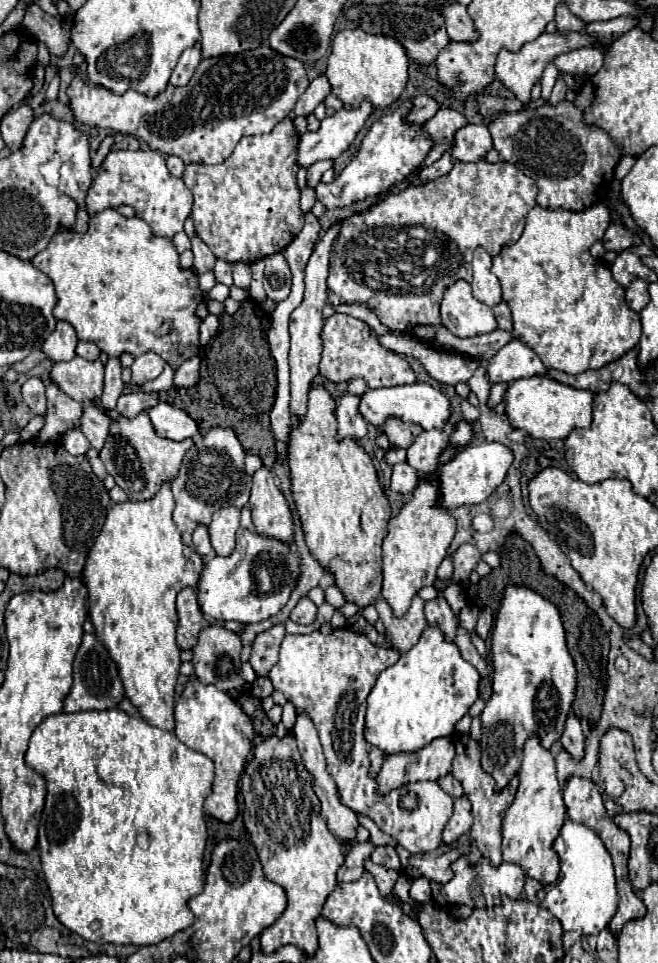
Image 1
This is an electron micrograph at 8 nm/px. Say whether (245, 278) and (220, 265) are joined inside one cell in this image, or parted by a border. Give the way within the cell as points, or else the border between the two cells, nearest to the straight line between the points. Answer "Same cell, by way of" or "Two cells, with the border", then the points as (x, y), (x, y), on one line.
Two cells, with the border (230, 263), (234, 285)

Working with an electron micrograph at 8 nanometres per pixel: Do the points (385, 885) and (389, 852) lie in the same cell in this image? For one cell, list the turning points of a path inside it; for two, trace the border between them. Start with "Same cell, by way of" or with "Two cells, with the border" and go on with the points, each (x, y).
Two cells, with the border (370, 859), (375, 864), (385, 866), (385, 868), (388, 869), (395, 869), (396, 871), (401, 872)

